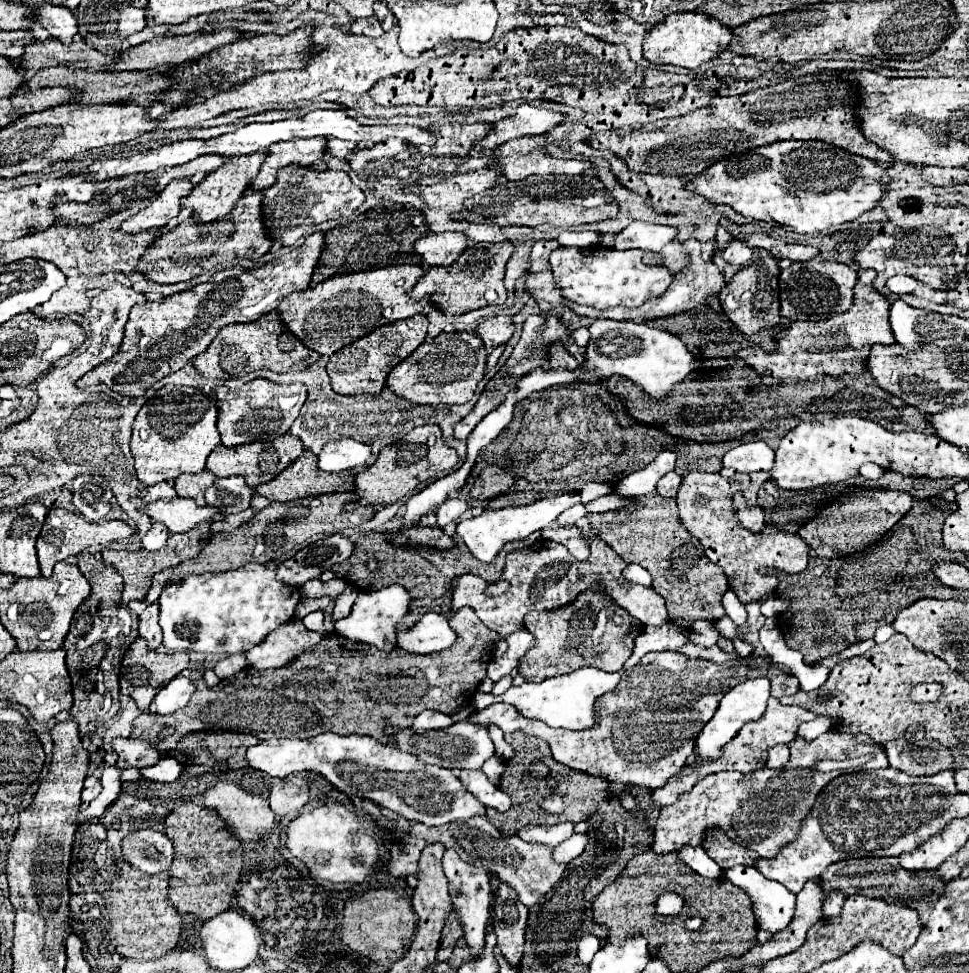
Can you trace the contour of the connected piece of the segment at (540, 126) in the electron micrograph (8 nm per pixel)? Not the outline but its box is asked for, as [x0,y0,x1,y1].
[479,103,565,149]

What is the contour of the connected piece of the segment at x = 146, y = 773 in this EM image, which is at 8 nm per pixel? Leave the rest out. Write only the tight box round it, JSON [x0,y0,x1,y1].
[141,757,181,783]

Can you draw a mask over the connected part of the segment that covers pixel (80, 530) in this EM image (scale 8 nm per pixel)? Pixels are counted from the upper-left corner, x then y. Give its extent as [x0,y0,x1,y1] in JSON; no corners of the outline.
[37,509,133,577]

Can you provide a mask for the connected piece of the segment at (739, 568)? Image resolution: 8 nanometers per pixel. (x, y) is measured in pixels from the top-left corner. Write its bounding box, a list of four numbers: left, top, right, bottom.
[677,471,809,603]

